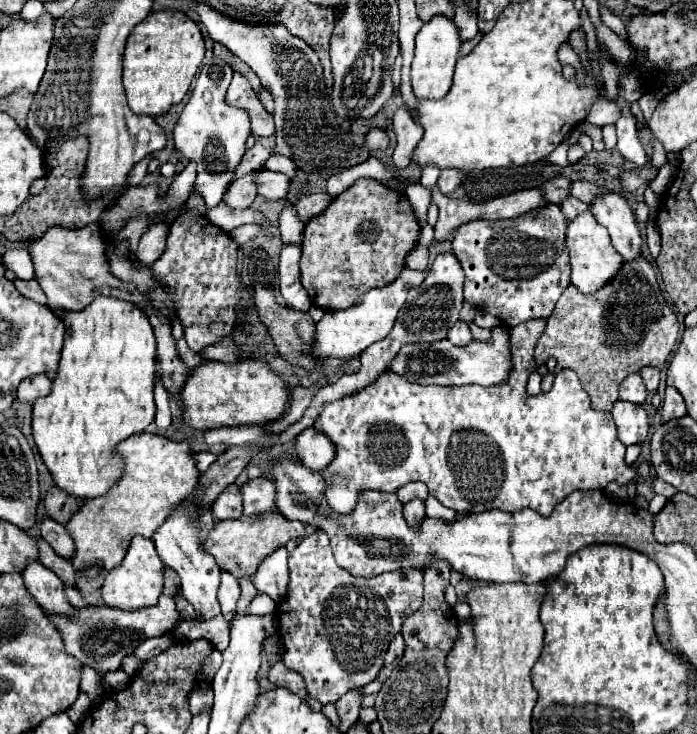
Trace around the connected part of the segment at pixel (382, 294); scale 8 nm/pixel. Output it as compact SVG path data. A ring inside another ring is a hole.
M404 268L400 278L396 278L396 282L384 286L384 288L376 288L376 290L368 290L368 294L364 294L354 306L350 306L348 310L330 310L324 314L324 318L316 324L316 346L312 352L316 352L316 356L320 360L326 358L352 358L362 354L370 344L382 340L388 336L388 332L392 330L398 310L404 306L408 290L416 288L424 282L426 274L424 272L414 272Z

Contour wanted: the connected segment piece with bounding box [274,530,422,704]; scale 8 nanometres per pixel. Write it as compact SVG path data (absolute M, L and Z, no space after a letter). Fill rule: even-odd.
M322 530L290 552L288 566L288 596L274 612L286 648L282 662L304 676L310 698L334 704L346 692L378 678L390 640L402 630L404 618L422 604L422 572L396 570L376 578L356 578L336 566Z

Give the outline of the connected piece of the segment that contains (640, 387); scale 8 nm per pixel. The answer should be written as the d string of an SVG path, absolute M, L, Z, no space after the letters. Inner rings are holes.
M630 374L622 384L620 384L620 400L634 402L634 404L644 404L648 398L648 390L644 386L644 380L640 374Z

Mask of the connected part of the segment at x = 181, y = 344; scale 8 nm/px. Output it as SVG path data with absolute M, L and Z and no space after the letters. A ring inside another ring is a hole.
M184 338L178 340L178 352L180 352L180 360L184 360L184 364L188 364L190 368L196 368L198 364L204 364L206 362L200 354L196 354L194 350L188 348L188 344L186 344Z

